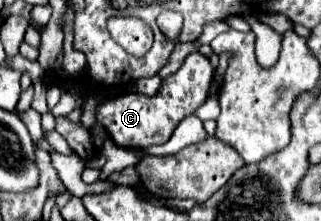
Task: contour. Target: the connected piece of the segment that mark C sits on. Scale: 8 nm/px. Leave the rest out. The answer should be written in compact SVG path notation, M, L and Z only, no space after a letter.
M192 52L182 68L168 76L156 96L144 96L138 92L118 94L98 106L98 122L108 130L110 138L124 148L146 148L152 144L164 144L172 136L174 128L190 116L208 98L214 68L206 56Z

